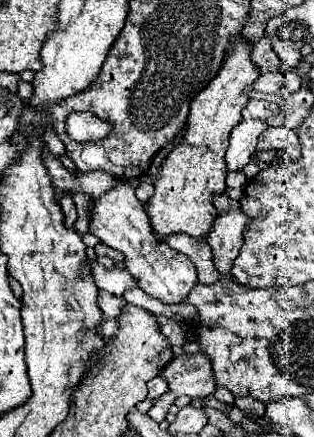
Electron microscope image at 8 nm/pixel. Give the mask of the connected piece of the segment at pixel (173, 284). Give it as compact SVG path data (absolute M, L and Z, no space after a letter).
M120 181L116 187L106 191L98 199L92 199L92 209L88 215L88 233L96 235L108 247L126 255L126 269L138 281L144 293L168 305L186 301L192 287L198 283L196 267L188 257L176 253L168 245L158 245L158 241L154 241L154 233L150 233L150 221L146 217L146 211L128 183L122 185Z

